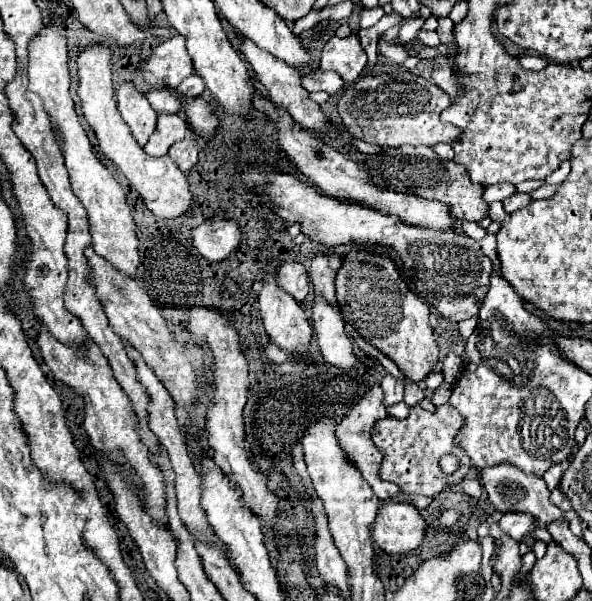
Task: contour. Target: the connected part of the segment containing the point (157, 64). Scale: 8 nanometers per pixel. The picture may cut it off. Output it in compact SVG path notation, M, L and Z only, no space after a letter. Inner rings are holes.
M174 35L152 49L142 69L132 71L132 83L146 91L150 87L178 87L182 79L194 73L194 63L186 51L186 39Z

